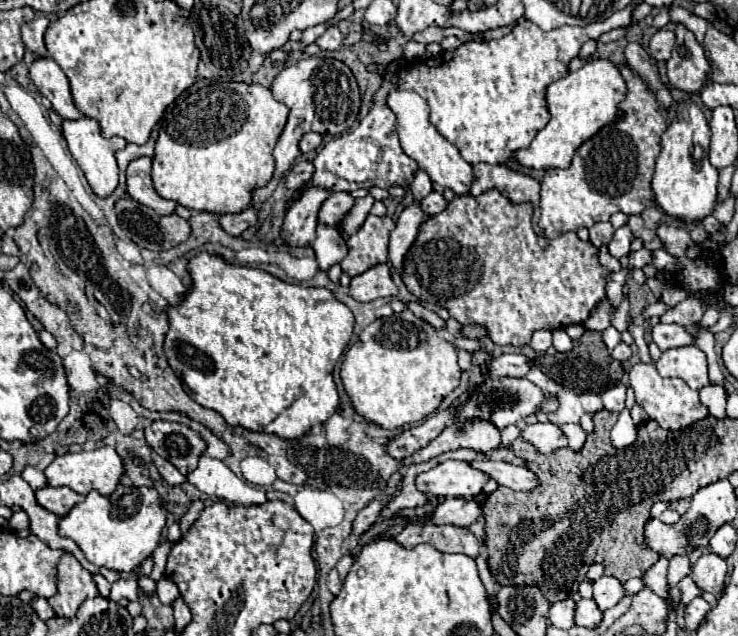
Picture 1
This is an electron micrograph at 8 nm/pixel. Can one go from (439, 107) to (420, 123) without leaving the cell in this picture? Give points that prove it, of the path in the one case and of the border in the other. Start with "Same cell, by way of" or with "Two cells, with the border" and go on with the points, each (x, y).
Two cells, with the border (401, 88), (415, 91), (428, 101), (428, 105), (430, 105), (430, 121), (433, 121), (436, 129), (444, 137), (447, 137), (454, 147)

